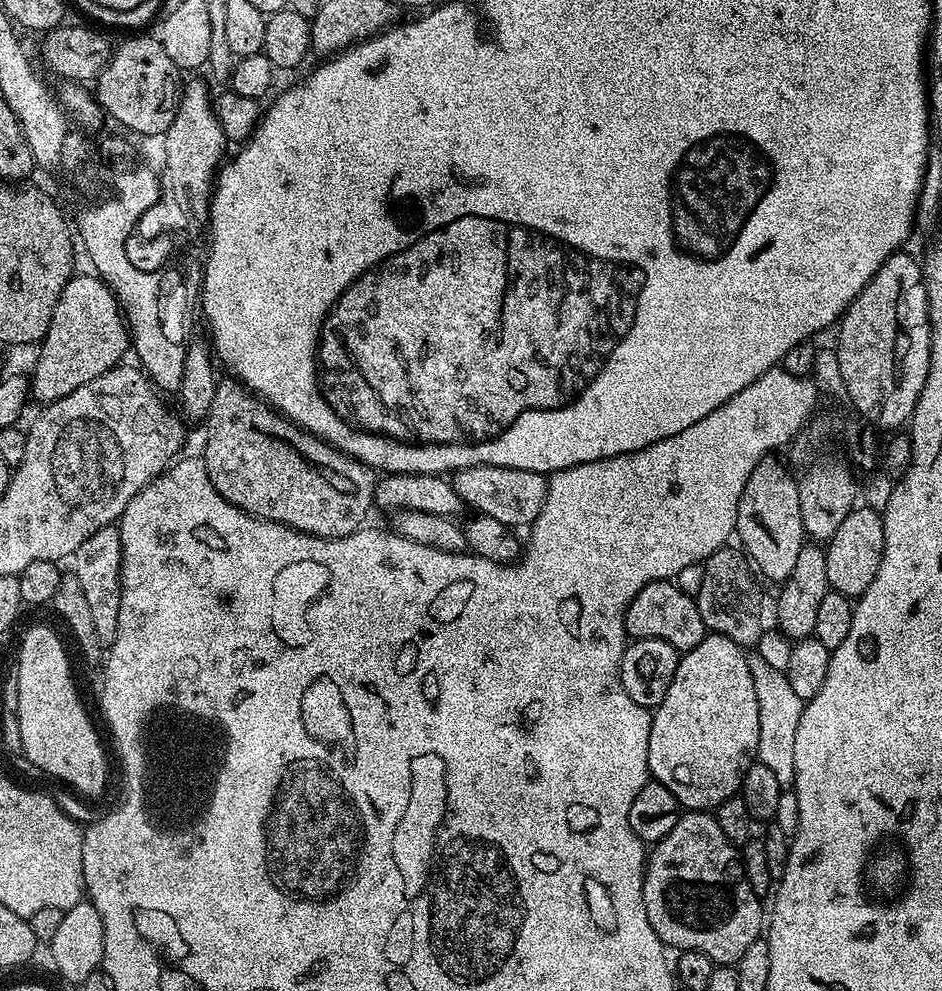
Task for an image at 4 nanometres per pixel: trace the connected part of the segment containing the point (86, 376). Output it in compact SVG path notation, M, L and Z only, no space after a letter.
M95 274L73 275L54 306L44 339L38 345L40 353L30 371L31 399L41 400L44 406L53 404L58 398L78 390L78 386L86 386L86 382L117 367L125 359L124 351L127 353L129 348L128 326L120 311L120 303L108 285Z

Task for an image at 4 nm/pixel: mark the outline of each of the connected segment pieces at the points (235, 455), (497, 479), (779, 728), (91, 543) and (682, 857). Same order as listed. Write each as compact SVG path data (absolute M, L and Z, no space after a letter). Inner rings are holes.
M227 379L216 385L202 453L214 490L248 516L272 520L308 536L333 540L365 527L364 519L374 508L377 473L292 423L239 380Z
M483 464L473 468L461 468L450 481L454 490L458 492L458 498L462 498L464 505L472 508L473 513L495 518L496 521L516 530L519 529L519 524L531 526L536 523L538 514L546 502L549 477L542 472Z
M748 656L750 678L754 678L754 694L758 698L758 750L756 760L765 764L777 778L782 790L794 785L794 738L798 731L798 721L806 701L794 694L790 678L783 667L775 668L764 656Z
M116 526L99 528L78 546L78 550L70 557L71 575L76 576L78 586L87 599L91 609L91 621L94 622L95 633L101 646L111 646L118 634L118 606L120 605L120 567L122 566L122 544L120 529Z
M688 810L678 818L678 826L674 826L674 830L670 830L670 834L666 834L666 838L662 838L657 844L651 845L650 851L646 856L644 866L644 905L646 906L646 918L650 918L650 926L654 926L654 934L658 934L658 938L669 949L676 948L680 952L701 952L706 954L706 958L712 960L716 966L734 966L742 958L742 954L746 954L750 942L761 939L762 929L766 924L766 912L760 909L762 904L761 897L757 896L756 891L750 886L747 874L744 873L744 861L741 853L738 851L737 845L732 844L726 838L726 834L722 834L722 829L718 826L715 815L708 810Z

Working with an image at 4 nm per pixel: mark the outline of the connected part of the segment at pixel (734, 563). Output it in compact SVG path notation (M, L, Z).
M725 546L703 565L702 588L694 599L705 629L713 635L730 638L740 647L750 648L762 634L762 602L747 555L737 547Z

